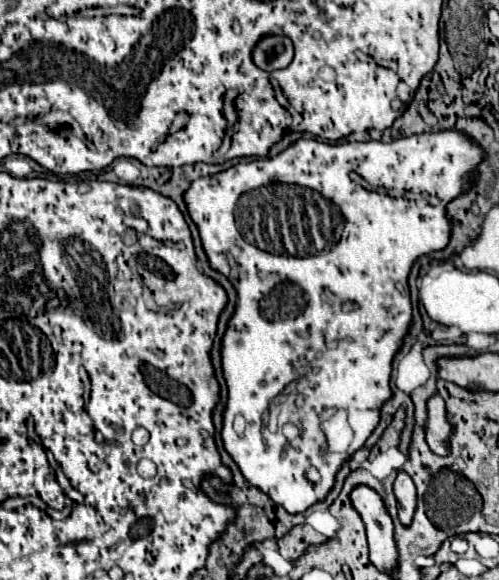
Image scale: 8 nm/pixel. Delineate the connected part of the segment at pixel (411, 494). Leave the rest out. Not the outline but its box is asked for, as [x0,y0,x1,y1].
[395,472,417,526]

